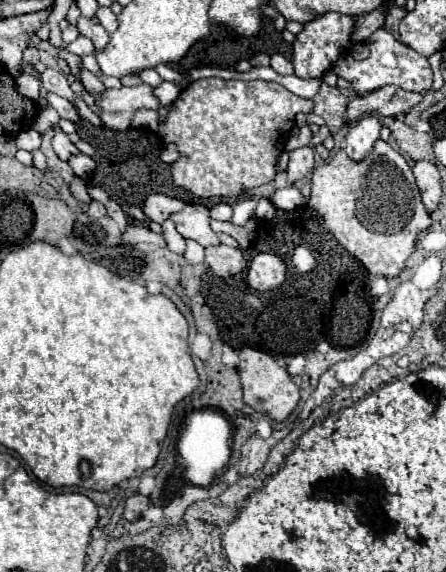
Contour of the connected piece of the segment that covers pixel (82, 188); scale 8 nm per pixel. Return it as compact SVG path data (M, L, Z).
M72 178L72 182L68 184L68 188L70 188L70 194L72 194L80 204L88 206L88 204L92 202L90 194L86 192L86 184L84 184L84 180L80 180L80 178Z

